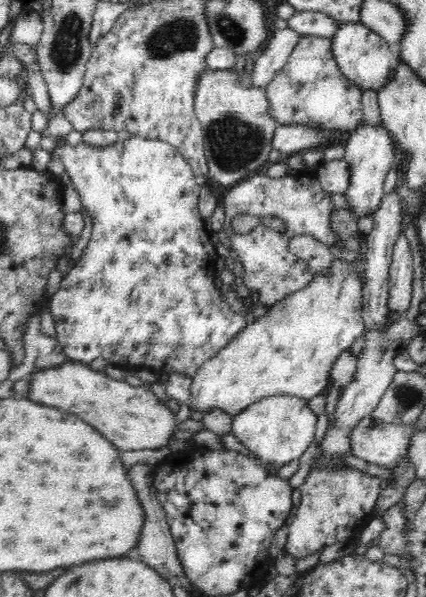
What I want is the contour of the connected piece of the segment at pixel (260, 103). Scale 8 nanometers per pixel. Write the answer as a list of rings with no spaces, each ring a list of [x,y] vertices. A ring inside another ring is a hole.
[[[206,69],[197,80],[194,108],[202,125],[208,178],[228,186],[263,171],[273,149],[274,131],[279,125],[271,115],[264,88],[249,86],[245,78],[232,69]]]

